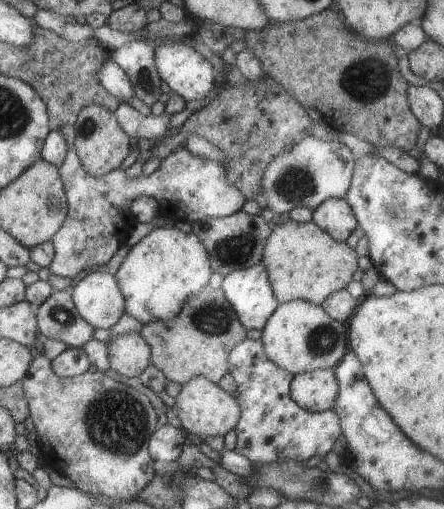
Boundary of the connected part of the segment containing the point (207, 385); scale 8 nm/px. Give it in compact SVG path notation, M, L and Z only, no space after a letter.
M203 375L191 379L183 385L181 393L176 396L176 408L171 412L174 422L181 426L192 439L200 436L203 440L211 436L226 437L240 419L240 404L234 394L227 393L217 383Z

